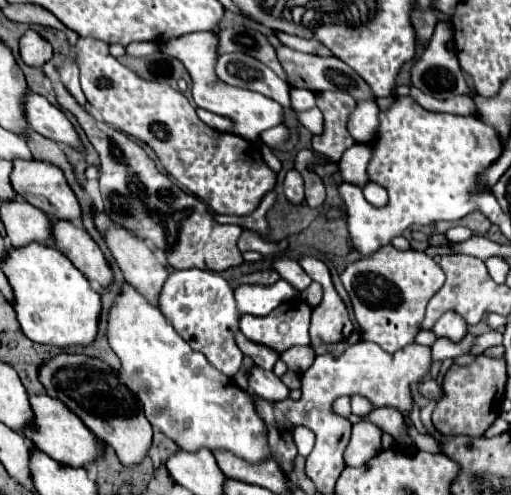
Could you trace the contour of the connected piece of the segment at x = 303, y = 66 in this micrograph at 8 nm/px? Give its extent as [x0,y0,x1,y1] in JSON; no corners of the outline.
[277,46,377,102]

